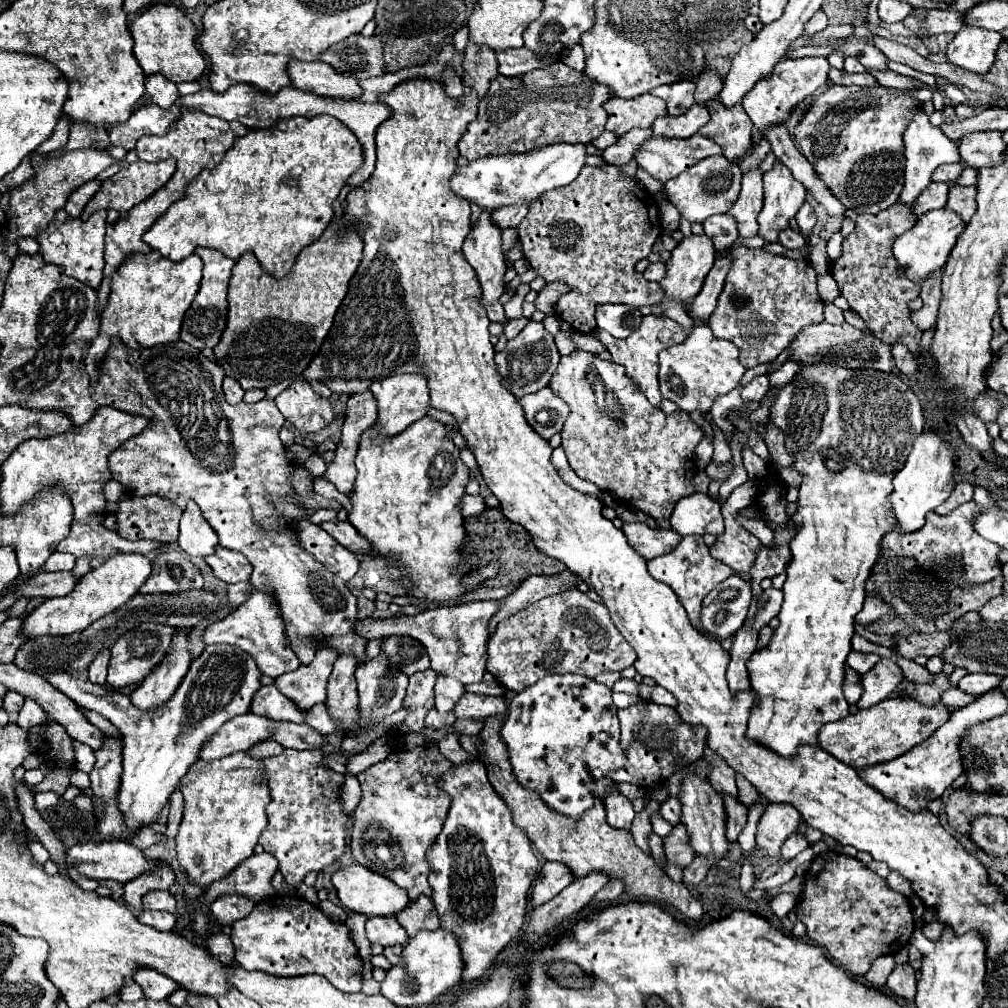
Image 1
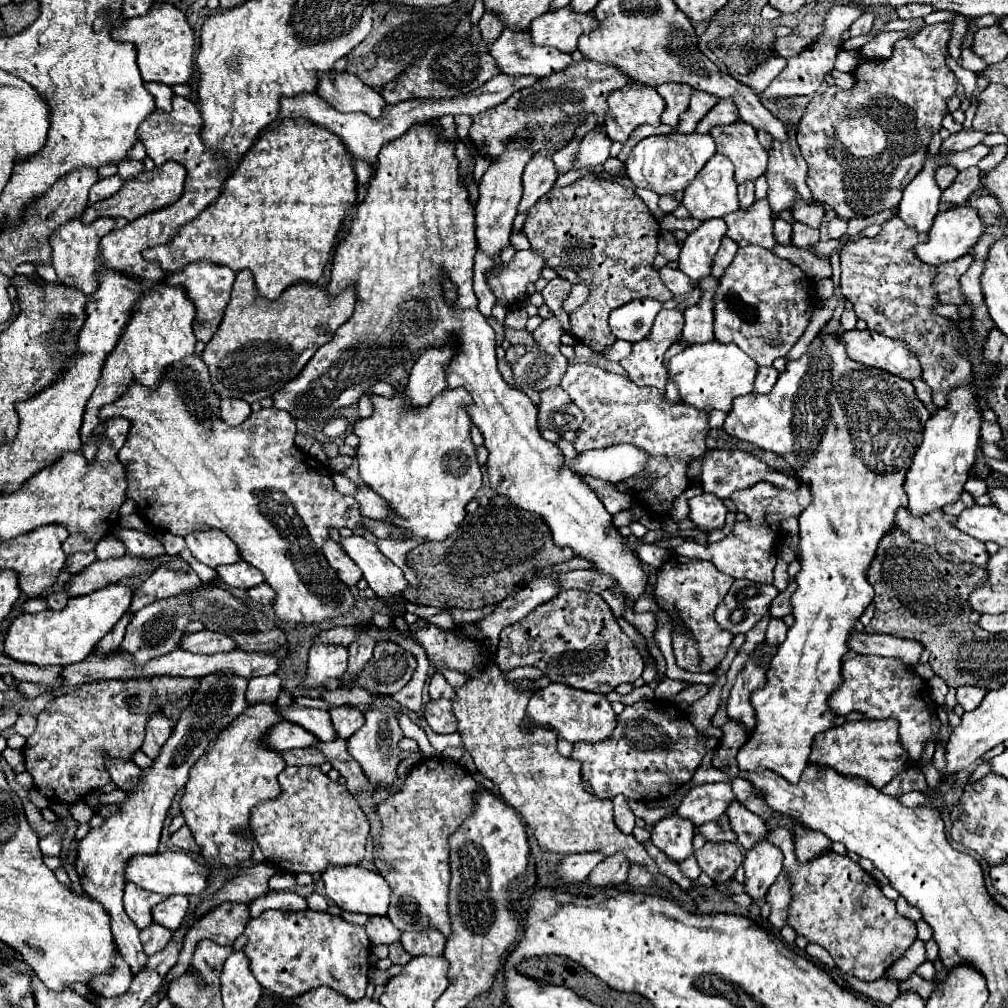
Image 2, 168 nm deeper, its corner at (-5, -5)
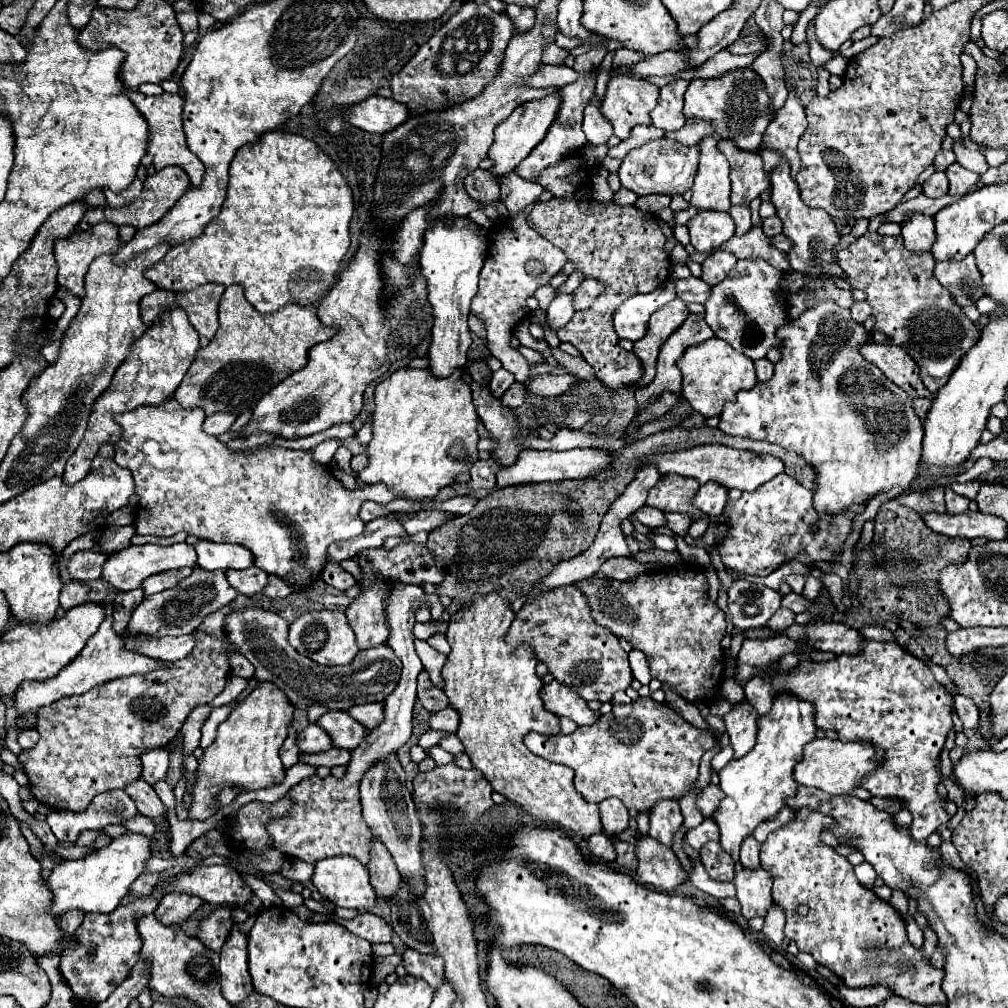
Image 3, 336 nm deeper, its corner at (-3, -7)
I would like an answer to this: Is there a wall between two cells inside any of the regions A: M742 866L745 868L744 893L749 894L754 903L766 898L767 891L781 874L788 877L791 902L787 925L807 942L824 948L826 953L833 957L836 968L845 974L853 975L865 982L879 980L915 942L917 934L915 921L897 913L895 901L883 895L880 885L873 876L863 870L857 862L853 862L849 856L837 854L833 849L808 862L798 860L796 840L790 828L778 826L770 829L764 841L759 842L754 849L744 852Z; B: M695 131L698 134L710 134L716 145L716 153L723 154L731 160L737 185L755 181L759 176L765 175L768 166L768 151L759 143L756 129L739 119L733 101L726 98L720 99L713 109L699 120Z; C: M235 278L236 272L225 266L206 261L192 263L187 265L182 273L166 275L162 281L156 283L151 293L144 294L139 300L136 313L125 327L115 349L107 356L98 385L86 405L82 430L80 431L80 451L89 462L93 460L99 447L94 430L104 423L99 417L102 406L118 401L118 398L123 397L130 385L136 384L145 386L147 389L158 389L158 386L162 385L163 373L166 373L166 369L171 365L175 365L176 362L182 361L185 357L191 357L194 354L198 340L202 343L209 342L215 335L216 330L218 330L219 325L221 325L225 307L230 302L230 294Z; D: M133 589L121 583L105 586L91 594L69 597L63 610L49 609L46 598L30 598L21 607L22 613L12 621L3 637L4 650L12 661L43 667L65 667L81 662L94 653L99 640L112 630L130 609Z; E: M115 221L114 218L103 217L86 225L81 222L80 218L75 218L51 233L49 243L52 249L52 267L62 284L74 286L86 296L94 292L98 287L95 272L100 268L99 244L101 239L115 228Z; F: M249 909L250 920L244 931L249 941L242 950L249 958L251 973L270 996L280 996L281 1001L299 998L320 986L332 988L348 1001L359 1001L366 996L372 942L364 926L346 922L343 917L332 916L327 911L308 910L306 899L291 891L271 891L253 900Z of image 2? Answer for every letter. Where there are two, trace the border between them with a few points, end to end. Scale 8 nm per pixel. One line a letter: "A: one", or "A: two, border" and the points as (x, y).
A: two, border (765, 839), (781, 852), (783, 857), (782, 873)
B: two, border (739, 120), (727, 125), (716, 125), (709, 133)
C: two, border (163, 279), (168, 284), (180, 285), (194, 306), (193, 332), (197, 341)
D: two, border (49, 609), (47, 608), (36, 613), (22, 612)
E: one
F: two, border (307, 909), (283, 910), (267, 908), (258, 916), (250, 919)

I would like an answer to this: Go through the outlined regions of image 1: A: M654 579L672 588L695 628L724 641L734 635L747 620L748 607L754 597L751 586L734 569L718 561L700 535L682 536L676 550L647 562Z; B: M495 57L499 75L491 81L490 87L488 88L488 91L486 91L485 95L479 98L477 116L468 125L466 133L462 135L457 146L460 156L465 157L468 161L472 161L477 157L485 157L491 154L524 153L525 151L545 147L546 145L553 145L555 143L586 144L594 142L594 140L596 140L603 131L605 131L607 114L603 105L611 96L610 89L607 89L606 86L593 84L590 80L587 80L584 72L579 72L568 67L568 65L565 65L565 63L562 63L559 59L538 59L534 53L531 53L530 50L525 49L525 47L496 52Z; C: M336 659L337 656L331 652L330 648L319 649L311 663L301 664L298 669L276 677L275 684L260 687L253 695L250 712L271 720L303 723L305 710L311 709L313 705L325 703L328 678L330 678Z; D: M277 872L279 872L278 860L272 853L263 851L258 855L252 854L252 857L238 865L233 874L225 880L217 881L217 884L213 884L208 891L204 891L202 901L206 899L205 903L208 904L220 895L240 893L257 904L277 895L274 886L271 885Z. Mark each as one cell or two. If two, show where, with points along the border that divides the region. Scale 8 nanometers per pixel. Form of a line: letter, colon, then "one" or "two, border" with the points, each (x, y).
A: two, border (735, 574), (731, 574), (723, 579), (701, 601), (698, 619), (702, 630)
B: two, border (553, 59), (547, 65), (539, 66), (522, 74), (510, 76), (499, 74)
C: two, border (275, 684), (284, 695), (304, 710)
D: one

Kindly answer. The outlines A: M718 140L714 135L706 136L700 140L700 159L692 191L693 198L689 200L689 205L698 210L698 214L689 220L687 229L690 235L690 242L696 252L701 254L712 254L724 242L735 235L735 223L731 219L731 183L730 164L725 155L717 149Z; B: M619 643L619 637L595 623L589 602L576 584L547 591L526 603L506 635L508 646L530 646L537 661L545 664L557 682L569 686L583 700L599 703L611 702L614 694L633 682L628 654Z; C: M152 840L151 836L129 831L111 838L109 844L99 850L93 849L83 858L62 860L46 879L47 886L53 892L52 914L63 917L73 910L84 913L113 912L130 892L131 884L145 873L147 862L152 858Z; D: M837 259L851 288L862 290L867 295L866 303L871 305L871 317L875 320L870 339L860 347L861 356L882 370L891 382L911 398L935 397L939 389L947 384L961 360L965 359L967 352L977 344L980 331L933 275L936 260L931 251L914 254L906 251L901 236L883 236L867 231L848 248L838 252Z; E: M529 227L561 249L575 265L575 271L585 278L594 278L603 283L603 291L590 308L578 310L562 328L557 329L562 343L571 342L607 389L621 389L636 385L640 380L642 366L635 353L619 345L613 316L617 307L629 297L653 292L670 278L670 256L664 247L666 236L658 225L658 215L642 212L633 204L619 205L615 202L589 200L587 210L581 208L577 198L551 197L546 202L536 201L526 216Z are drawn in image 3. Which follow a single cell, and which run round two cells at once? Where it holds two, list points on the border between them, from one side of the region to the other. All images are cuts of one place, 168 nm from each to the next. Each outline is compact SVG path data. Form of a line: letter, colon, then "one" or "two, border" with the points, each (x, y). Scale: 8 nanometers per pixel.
A: two, border (698, 211), (708, 209), (725, 211), (727, 213)
B: one
C: one
D: two, border (870, 339), (900, 345), (916, 364), (920, 380), (932, 396)
E: one

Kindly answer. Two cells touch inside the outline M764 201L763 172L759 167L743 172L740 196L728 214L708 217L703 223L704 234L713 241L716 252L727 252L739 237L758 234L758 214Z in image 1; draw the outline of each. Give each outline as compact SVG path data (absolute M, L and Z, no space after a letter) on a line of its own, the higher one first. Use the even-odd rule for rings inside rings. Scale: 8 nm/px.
M759 167L743 172L740 196L728 214L738 221L739 237L751 238L758 234L758 214L764 201L763 172Z
M730 214L708 217L703 223L704 234L713 241L716 252L727 252L739 238L738 221Z

